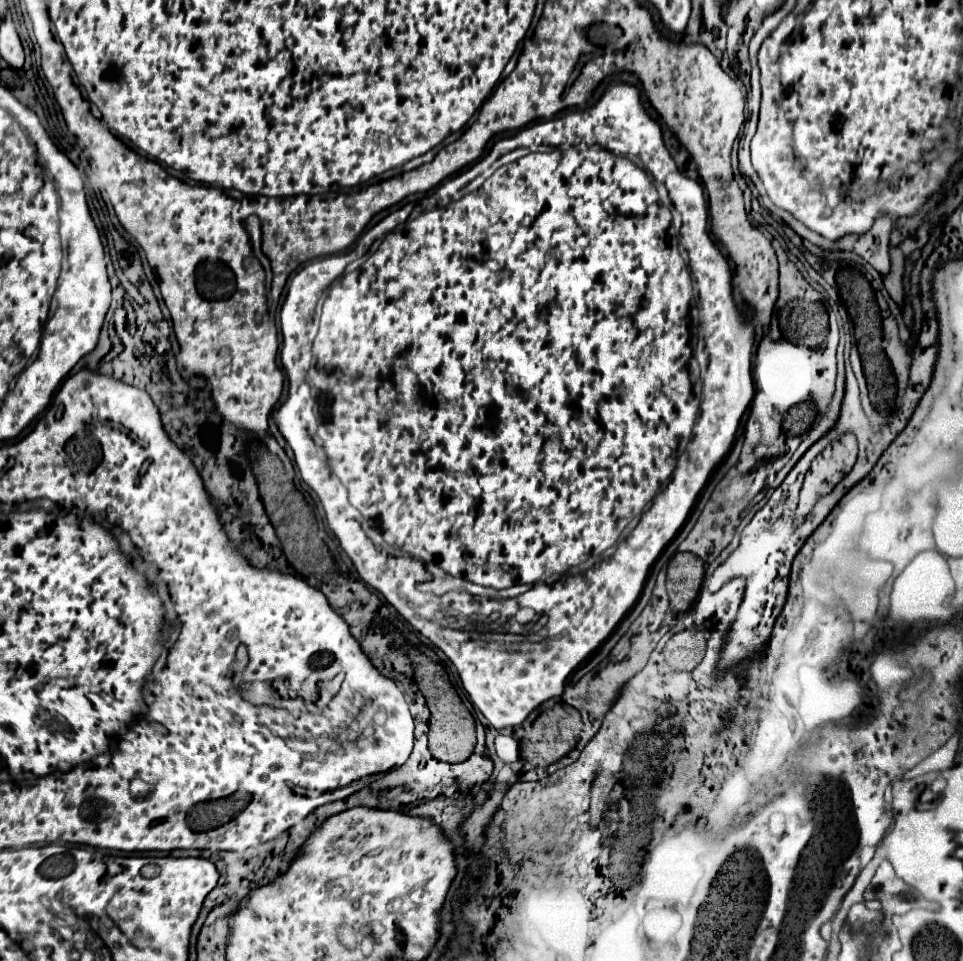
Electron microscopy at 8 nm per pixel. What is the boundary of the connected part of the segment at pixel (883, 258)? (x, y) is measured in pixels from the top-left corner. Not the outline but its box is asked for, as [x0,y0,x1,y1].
[830,216,890,276]

